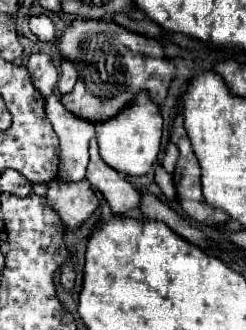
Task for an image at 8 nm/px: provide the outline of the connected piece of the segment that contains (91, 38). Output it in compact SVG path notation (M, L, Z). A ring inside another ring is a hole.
M75 18L57 40L57 46L61 58L73 62L79 72L73 92L65 94L61 102L69 112L87 122L99 124L117 116L133 104L139 92L147 92L155 104L161 104L167 96L175 66L163 58L163 48L153 38L133 34L115 22Z

